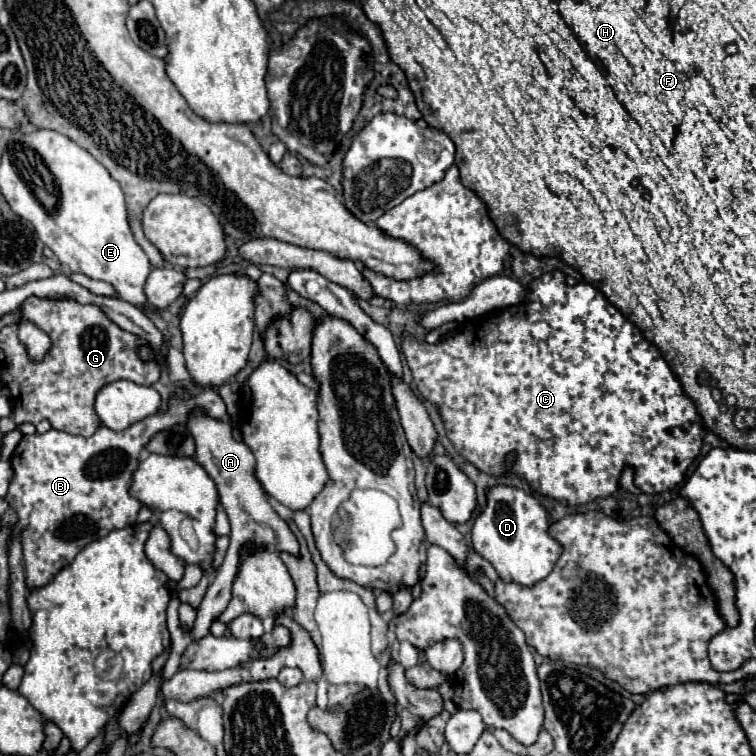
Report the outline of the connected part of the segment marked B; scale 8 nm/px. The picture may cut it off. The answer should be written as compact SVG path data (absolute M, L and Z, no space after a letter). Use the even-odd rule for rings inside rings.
M207 388L199 392L197 396L189 396L189 398L171 394L165 412L147 416L145 420L139 420L121 432L113 432L101 426L93 436L83 438L83 436L73 436L73 434L51 428L45 434L23 436L23 440L19 442L19 446L15 448L11 456L13 480L7 492L7 500L9 500L9 506L17 510L17 516L19 516L19 522L15 524L13 534L21 534L21 540L23 540L27 586L31 588L45 586L59 570L69 566L73 558L87 544L105 538L111 530L119 530L119 528L127 528L135 524L141 504L129 496L129 484L131 484L131 474L139 464L141 446L145 448L149 438L165 428L171 428L175 424L187 424L189 416L195 410L203 410L205 416L213 416L217 420L227 420L227 412L225 412L225 404L221 396L215 390Z

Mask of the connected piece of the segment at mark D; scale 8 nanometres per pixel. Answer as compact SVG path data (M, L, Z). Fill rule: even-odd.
M491 486L485 490L487 504L473 524L473 548L485 560L493 564L497 574L505 582L519 582L533 586L543 580L559 560L563 548L553 536L549 536L551 514L529 492L511 486Z

